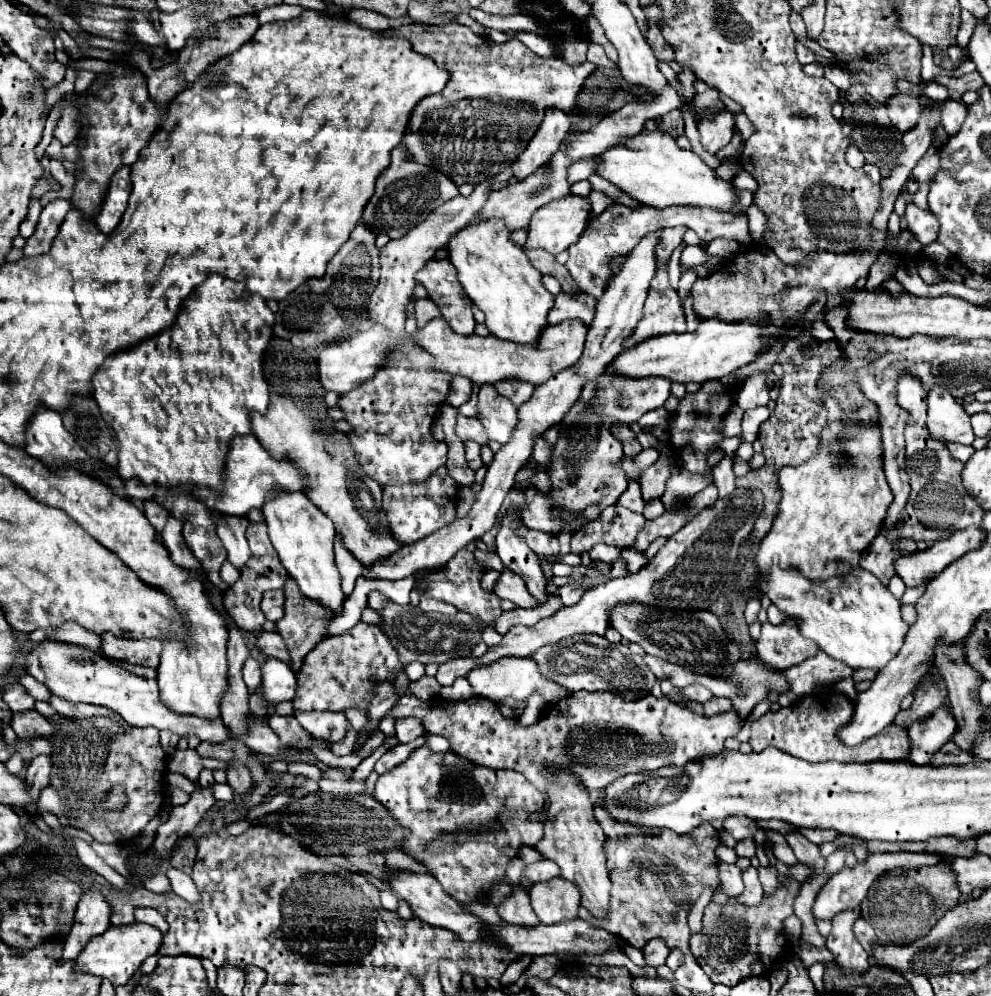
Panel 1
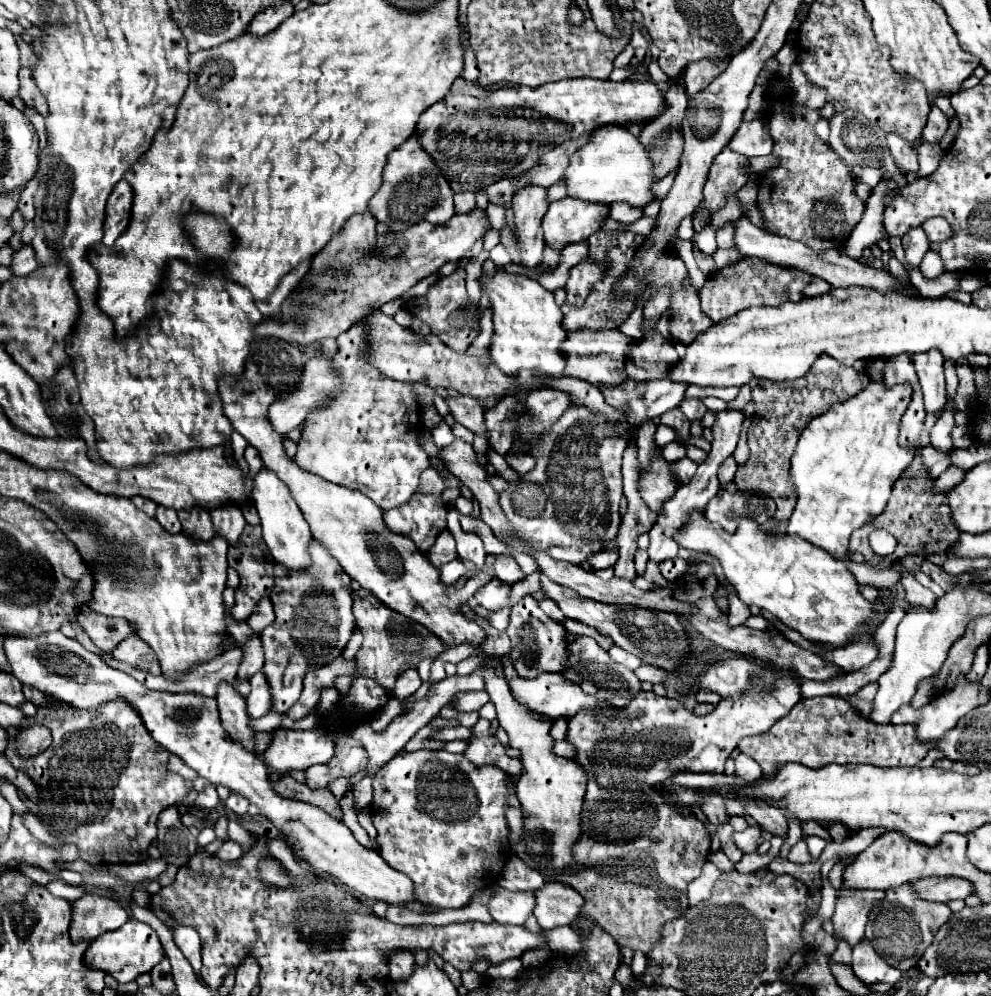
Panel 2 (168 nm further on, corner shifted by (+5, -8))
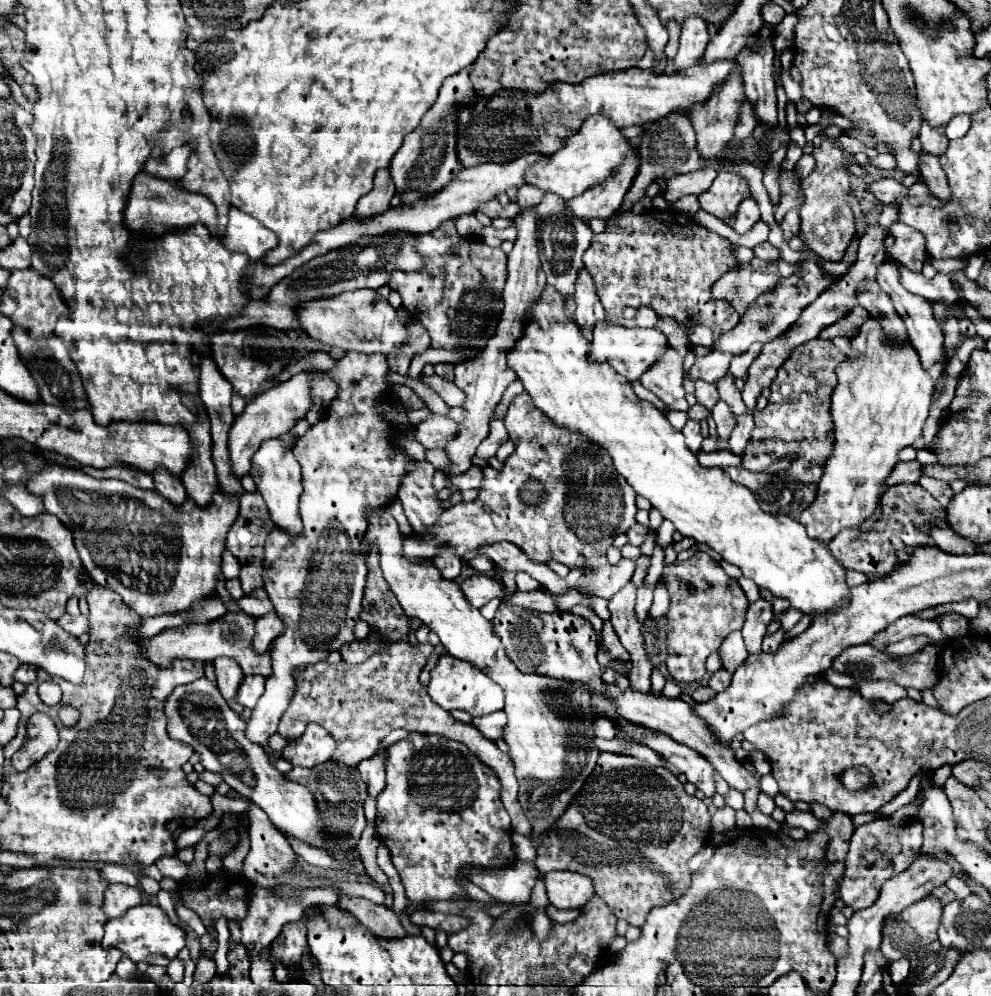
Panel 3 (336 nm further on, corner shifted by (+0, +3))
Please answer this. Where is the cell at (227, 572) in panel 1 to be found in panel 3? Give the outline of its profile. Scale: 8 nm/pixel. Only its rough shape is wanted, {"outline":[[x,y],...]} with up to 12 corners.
{"outline":[[228,549],[222,553],[222,573],[234,579],[240,563]]}

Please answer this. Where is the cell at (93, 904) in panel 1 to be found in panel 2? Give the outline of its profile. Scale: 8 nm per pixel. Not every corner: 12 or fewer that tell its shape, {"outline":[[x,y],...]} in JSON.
{"outline":[[111,898],[71,902],[73,942],[121,928],[129,914]]}

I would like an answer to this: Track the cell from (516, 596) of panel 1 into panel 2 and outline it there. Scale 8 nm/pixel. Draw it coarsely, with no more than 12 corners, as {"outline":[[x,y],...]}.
{"outline":[[493,578],[475,594],[481,608],[509,606],[511,586]]}

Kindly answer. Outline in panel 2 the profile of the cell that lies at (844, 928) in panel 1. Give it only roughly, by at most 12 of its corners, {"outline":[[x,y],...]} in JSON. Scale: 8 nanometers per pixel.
{"outline":[[841,890],[835,940],[863,940],[867,914],[881,890]]}

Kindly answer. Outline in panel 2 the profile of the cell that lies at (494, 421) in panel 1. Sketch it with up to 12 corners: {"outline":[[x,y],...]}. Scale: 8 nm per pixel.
{"outline":[[447,398],[451,416],[489,440],[485,412],[475,398]]}

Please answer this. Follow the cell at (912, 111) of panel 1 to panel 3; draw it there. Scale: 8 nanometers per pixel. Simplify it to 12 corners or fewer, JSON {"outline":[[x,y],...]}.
{"outline":[[920,153],[922,179],[938,199],[950,185],[938,157]]}

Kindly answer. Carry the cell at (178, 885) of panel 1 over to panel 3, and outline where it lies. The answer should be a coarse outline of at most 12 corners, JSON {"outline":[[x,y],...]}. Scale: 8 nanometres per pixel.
{"outline":[[162,857],[156,867],[164,877],[182,881],[188,873],[178,857]]}

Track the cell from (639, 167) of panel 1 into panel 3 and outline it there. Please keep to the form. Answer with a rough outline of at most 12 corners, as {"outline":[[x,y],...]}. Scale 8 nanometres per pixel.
{"outline":[[590,115],[526,183],[568,201],[604,183],[632,143]]}

